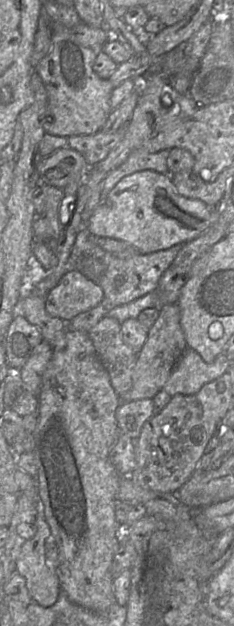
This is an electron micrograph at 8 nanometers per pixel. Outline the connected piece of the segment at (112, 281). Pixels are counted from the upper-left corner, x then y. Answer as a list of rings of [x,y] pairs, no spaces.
[[[86,229],[77,232],[75,241],[70,253],[70,268],[74,268],[75,261],[82,256],[92,256],[100,259],[106,266],[104,274],[96,282],[103,291],[101,305],[107,310],[117,306],[130,303],[147,293],[155,291],[159,281],[171,263],[174,261],[177,253],[184,244],[177,244],[169,249],[156,251],[148,254],[137,253],[134,256],[118,258],[113,254],[106,252],[94,242],[89,240],[90,233]]]

